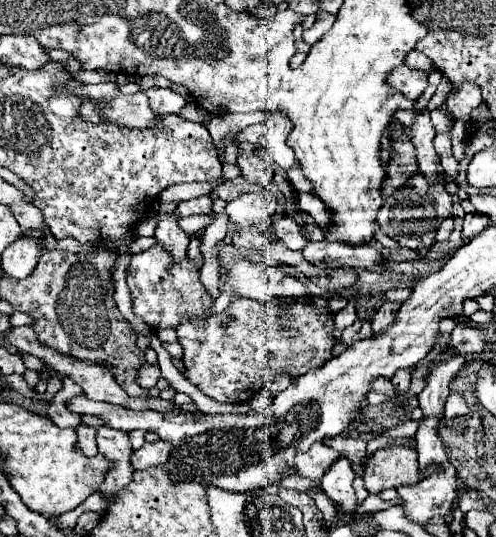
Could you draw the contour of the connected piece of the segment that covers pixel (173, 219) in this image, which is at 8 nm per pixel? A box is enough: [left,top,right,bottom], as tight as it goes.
[156,213,190,261]

